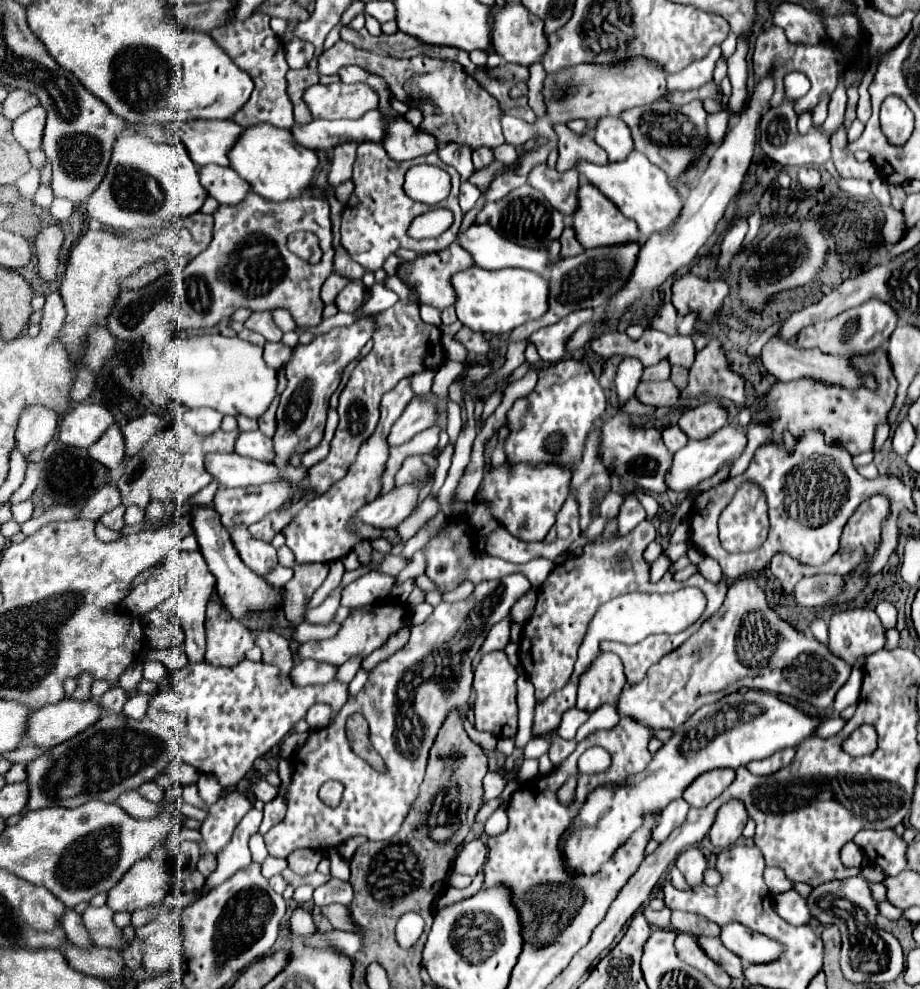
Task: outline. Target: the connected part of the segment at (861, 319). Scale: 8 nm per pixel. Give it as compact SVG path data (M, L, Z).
M868 300L862 306L856 306L852 310L846 310L844 314L832 318L832 320L822 320L816 322L812 326L806 326L798 332L796 336L796 346L800 348L820 348L828 354L836 354L836 356L864 356L880 346L884 346L894 328L896 328L896 312L878 300Z

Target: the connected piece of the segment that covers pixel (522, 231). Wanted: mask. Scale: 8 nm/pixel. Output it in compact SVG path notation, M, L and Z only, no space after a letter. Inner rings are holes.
M520 186L512 190L508 196L504 196L500 202L488 202L482 212L476 216L476 222L490 224L494 230L498 230L504 238L520 244L520 246L548 246L552 240L560 238L564 230L564 216L550 206L550 202L540 194L540 190L532 186Z

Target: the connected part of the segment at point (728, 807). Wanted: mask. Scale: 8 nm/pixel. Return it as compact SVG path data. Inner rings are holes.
M732 800L720 806L716 820L710 830L710 840L716 848L726 848L742 836L742 830L748 822L748 812L744 810L744 802Z

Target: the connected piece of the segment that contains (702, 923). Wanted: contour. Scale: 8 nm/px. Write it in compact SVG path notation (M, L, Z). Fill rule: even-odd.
M680 910L672 912L672 926L680 932L688 932L688 934L694 934L694 936L700 936L700 934L714 936L714 938L720 936L720 926L718 924L708 922L706 918L700 918L696 914L680 912Z

